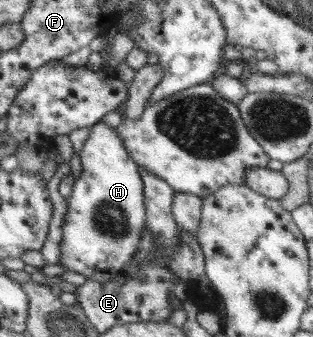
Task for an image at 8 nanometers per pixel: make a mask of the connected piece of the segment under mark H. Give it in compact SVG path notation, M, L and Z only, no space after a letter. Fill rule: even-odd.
M102 122L90 126L90 136L81 152L82 173L74 181L72 195L61 227L60 265L99 283L109 282L116 272L124 272L142 240L147 224L143 180L138 166L124 150L123 140Z

